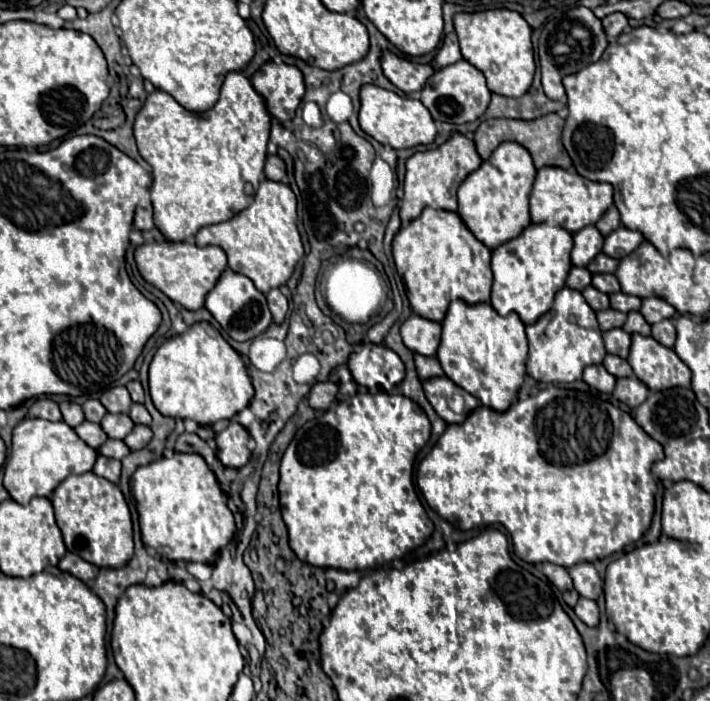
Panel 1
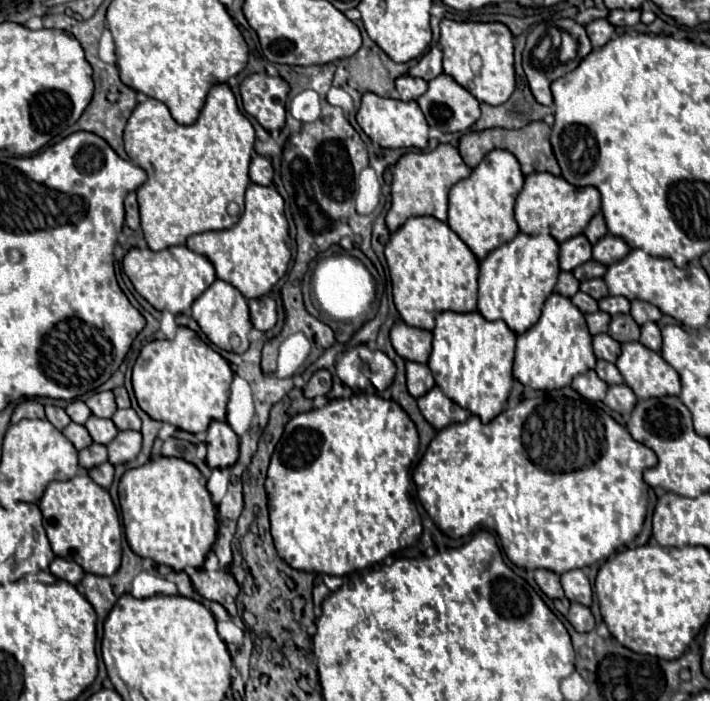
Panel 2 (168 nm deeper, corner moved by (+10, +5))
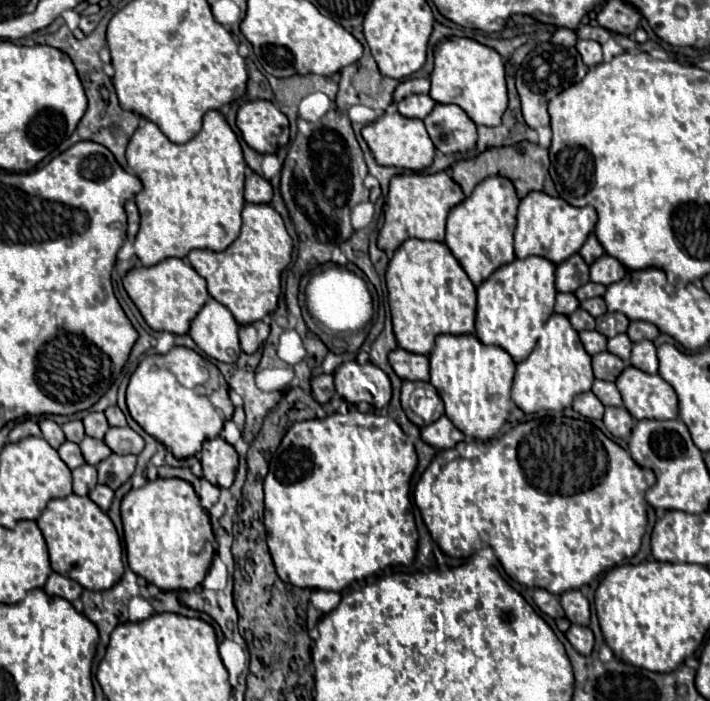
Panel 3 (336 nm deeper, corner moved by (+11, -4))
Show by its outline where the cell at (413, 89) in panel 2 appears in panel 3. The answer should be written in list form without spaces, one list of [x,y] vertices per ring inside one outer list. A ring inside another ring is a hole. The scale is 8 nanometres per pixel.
[[[414,94],[414,96],[408,96],[402,102],[398,102],[398,112],[406,118],[424,120],[424,116],[428,116],[428,112],[432,112],[434,104],[436,102],[428,94]]]

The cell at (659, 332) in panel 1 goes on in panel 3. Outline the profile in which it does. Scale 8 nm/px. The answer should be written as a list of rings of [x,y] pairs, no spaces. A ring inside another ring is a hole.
[[[642,340],[632,346],[632,356],[630,364],[634,368],[640,368],[646,374],[656,374],[658,372],[658,358],[656,358],[656,348],[650,340]]]

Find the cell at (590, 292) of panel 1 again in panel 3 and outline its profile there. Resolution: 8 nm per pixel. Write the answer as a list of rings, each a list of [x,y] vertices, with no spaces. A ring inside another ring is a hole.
[[[578,308],[572,316],[568,316],[568,320],[570,320],[570,324],[572,324],[572,328],[576,332],[580,332],[580,330],[594,330],[594,326],[596,326],[594,318],[582,308]]]

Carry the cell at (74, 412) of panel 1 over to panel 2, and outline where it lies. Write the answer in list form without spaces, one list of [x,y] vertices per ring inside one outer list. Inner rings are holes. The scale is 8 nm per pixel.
[[[47,405],[47,407],[45,407],[45,413],[47,413],[47,419],[49,419],[57,429],[63,429],[63,427],[67,427],[67,425],[71,423],[71,419],[69,419],[69,415],[65,413],[63,407]]]

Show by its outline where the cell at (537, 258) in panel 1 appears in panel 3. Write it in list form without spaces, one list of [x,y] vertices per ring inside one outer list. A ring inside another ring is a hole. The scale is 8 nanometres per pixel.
[[[528,256],[514,260],[498,268],[488,280],[478,286],[478,314],[476,314],[476,338],[482,344],[498,346],[506,350],[518,364],[528,358],[528,352],[536,346],[542,326],[554,312],[554,270],[556,266],[540,256]]]

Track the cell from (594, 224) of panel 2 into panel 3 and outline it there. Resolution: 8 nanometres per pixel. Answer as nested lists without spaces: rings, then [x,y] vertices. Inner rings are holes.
[[[590,234],[590,236],[588,236],[588,240],[584,242],[584,246],[580,248],[580,256],[584,258],[584,262],[586,262],[586,264],[592,264],[592,260],[598,260],[602,254],[604,254],[604,250],[602,250],[600,242],[596,240],[596,236],[594,236],[594,234]]]

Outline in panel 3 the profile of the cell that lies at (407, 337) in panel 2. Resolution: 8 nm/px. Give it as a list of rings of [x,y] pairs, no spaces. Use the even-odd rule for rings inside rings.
[[[398,348],[398,350],[390,352],[388,360],[390,360],[390,366],[400,380],[422,380],[422,382],[430,380],[426,356],[410,354],[410,352]]]

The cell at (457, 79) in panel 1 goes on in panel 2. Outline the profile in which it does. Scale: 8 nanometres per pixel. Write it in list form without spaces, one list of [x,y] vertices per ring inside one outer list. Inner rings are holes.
[[[445,73],[429,81],[429,89],[417,99],[417,103],[427,123],[443,133],[465,131],[481,115],[479,101],[473,93]]]

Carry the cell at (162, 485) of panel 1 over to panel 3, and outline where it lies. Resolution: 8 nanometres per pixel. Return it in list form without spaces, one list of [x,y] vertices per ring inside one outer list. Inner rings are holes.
[[[158,478],[140,490],[130,490],[122,500],[122,522],[128,566],[132,572],[146,578],[160,590],[194,590],[202,584],[214,556],[214,534],[210,518],[188,482],[180,478]]]

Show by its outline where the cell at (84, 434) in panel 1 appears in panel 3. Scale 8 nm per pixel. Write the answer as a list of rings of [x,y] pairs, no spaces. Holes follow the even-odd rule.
[[[64,442],[64,444],[58,448],[58,454],[60,454],[60,458],[64,460],[64,464],[66,464],[70,470],[74,470],[74,468],[78,468],[78,466],[84,464],[82,452],[80,452],[78,444],[74,444],[74,442]]]

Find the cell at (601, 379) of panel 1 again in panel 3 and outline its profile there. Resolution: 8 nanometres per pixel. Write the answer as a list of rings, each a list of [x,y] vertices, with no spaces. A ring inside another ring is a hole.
[[[584,392],[584,394],[576,396],[572,408],[574,408],[576,412],[580,412],[584,418],[602,420],[602,416],[604,416],[604,404],[602,404],[592,392]]]

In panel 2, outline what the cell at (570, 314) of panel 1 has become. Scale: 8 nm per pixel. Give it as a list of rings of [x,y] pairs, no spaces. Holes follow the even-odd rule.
[[[553,293],[551,297],[547,297],[539,321],[533,327],[529,327],[525,333],[517,335],[513,375],[523,385],[551,391],[571,383],[575,375],[593,369],[595,361],[597,359],[591,347],[591,335],[589,329],[585,327],[583,313],[577,311],[571,299]]]

